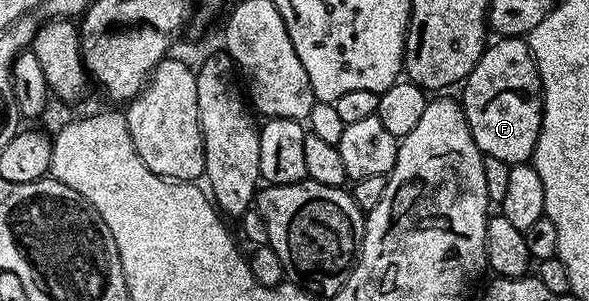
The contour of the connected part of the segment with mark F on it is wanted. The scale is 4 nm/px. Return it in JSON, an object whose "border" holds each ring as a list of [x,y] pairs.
{"border":[[[500,38],[495,42],[497,44],[489,43],[487,47],[485,47],[483,54],[480,55],[480,60],[474,66],[474,70],[463,81],[462,89],[464,88],[464,100],[462,99],[462,107],[464,109],[464,117],[470,126],[470,134],[478,146],[478,150],[483,152],[485,156],[498,158],[510,166],[514,164],[526,164],[531,161],[532,151],[536,148],[538,134],[540,133],[540,127],[542,126],[542,118],[544,117],[544,87],[540,84],[540,75],[536,69],[536,59],[532,57],[532,49],[529,48],[527,39]]]}

